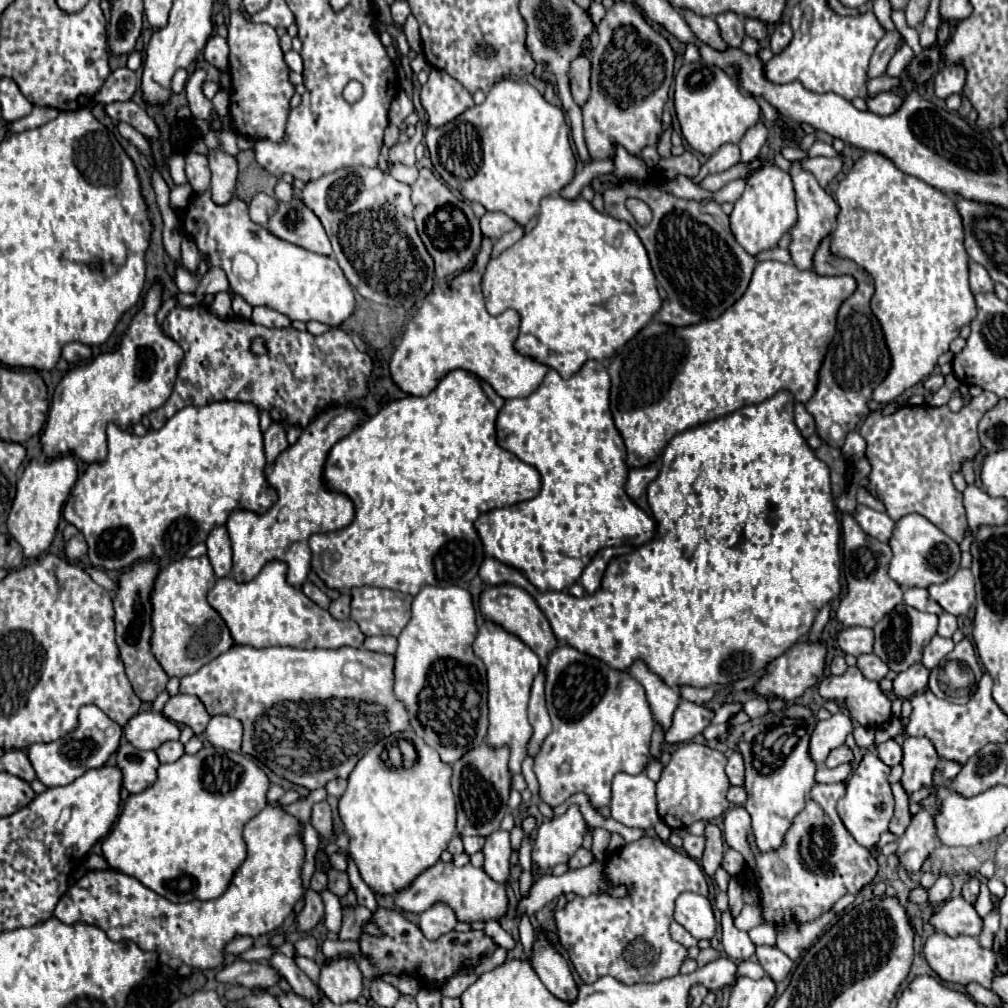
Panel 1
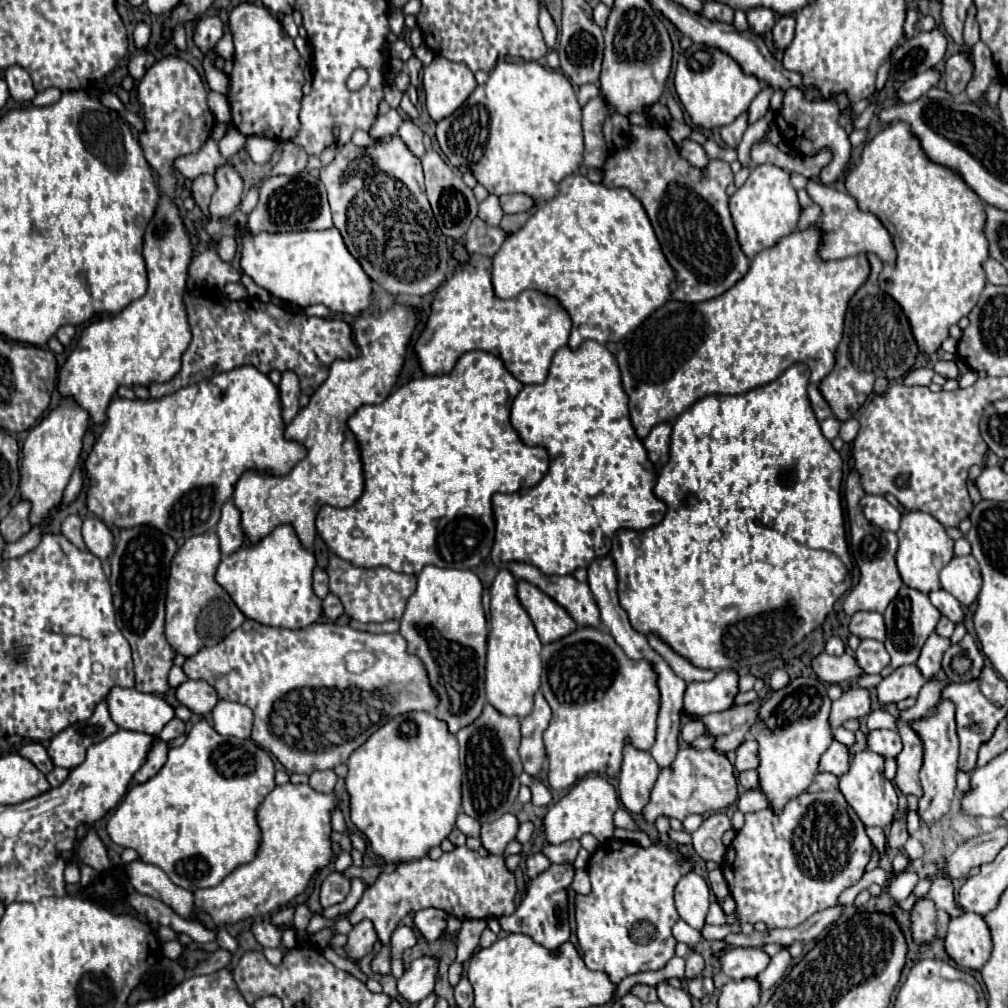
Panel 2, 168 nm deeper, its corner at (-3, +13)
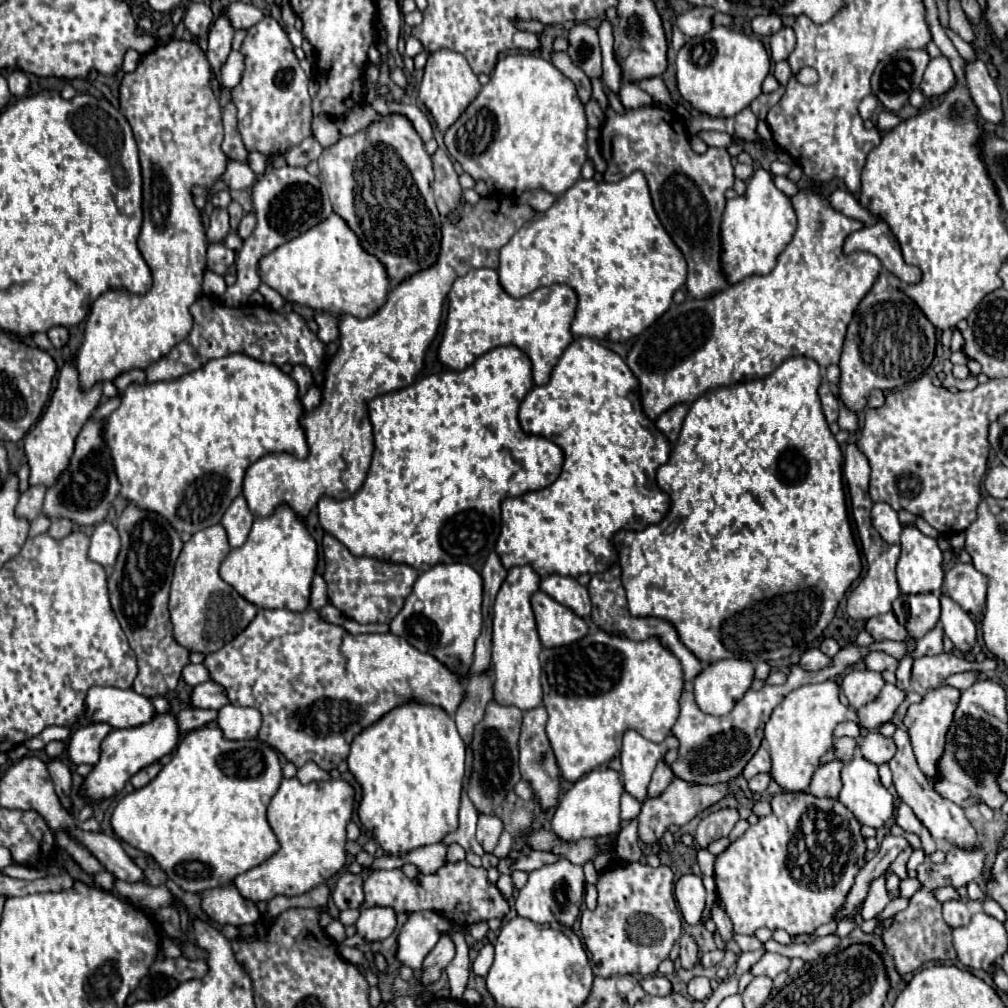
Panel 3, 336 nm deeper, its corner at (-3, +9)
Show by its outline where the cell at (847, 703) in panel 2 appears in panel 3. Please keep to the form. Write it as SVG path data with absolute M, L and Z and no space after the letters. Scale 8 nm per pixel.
M853 669L849 675L845 675L841 689L849 699L849 705L855 711L859 711L863 705L871 703L879 695L883 685L885 681L881 673L867 671L867 669Z

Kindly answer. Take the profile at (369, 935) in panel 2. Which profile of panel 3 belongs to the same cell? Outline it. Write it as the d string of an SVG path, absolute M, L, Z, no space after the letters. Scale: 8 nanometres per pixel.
M371 907L361 911L355 927L359 937L363 937L367 943L375 943L387 939L393 933L395 923L397 923L395 911L387 907Z

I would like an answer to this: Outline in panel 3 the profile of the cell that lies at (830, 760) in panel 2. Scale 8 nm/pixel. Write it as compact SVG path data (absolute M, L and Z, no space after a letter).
M833 759L825 765L821 765L811 781L809 793L817 795L817 797L837 797L839 795L839 787L841 787L841 769L843 769L843 761Z

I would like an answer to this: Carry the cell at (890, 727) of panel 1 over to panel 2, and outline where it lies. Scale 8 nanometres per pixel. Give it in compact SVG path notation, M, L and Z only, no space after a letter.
M929 679L929 681L921 687L919 697L917 697L917 703L915 703L911 709L901 711L901 721L911 723L911 721L917 721L917 719L921 719L923 715L927 715L929 709L933 709L933 707L939 703L941 691L943 691L945 685L947 685L947 683L941 681L941 679Z

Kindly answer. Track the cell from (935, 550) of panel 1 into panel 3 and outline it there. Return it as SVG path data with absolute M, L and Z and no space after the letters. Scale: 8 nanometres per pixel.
M905 525L897 581L903 593L937 593L943 585L943 551L937 539L923 535L915 525Z

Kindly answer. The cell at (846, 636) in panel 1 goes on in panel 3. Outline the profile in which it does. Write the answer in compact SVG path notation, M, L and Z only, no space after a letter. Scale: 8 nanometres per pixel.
M893 613L877 615L877 617L867 619L865 631L875 641L905 641L907 639L907 631L903 631L903 627L899 627Z

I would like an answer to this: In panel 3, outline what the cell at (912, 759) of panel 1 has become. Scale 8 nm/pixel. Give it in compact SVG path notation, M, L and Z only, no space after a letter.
M899 727L893 735L893 741L897 745L897 753L895 757L889 761L889 767L893 771L893 785L897 789L897 795L903 803L907 803L915 817L929 829L929 833L933 835L933 839L947 839L947 841L953 841L955 845L959 847L975 847L977 845L977 833L975 829L971 827L971 823L967 821L963 809L955 803L951 803L949 799L941 797L927 781L927 777L919 771L917 767L917 761L915 761L915 755L913 755L913 749L911 749L911 741L909 741L909 735L905 731L905 727Z

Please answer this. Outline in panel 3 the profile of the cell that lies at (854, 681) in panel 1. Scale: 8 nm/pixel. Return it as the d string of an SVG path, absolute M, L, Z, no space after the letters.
M809 649L809 651L803 653L799 665L803 669L807 669L807 671L821 671L821 669L825 669L825 667L831 665L831 657L827 657L819 649Z

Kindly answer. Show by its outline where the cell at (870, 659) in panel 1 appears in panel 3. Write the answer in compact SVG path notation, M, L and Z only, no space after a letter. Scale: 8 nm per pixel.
M869 651L865 657L863 657L863 663L869 671L895 671L897 667L897 659L883 653L883 651Z

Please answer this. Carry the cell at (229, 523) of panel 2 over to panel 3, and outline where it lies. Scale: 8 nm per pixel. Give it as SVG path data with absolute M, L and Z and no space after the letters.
M239 495L231 505L229 509L225 511L223 519L221 519L221 525L225 527L227 531L227 537L229 537L229 545L233 549L241 547L245 541L247 541L247 535L251 531L251 525L253 525L253 513L249 511L247 503L245 503L245 497Z

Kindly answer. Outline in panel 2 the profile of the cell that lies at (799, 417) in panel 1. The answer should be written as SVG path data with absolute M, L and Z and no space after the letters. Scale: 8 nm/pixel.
M811 383L811 385L809 385L809 399L811 399L813 411L815 411L815 415L817 415L817 419L819 419L819 421L825 421L827 417L831 417L831 415L833 415L831 407L829 407L829 403L823 399L823 395L821 395L821 391L819 391L819 385L817 385L817 383Z

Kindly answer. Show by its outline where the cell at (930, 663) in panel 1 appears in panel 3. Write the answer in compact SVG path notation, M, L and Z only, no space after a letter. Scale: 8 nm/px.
M939 653L939 655L925 655L917 657L913 663L913 675L919 679L919 683L927 689L939 687L949 675L963 673L964 671L988 672L995 670L999 661L995 658L987 658L983 662L971 662L963 655L955 653Z

